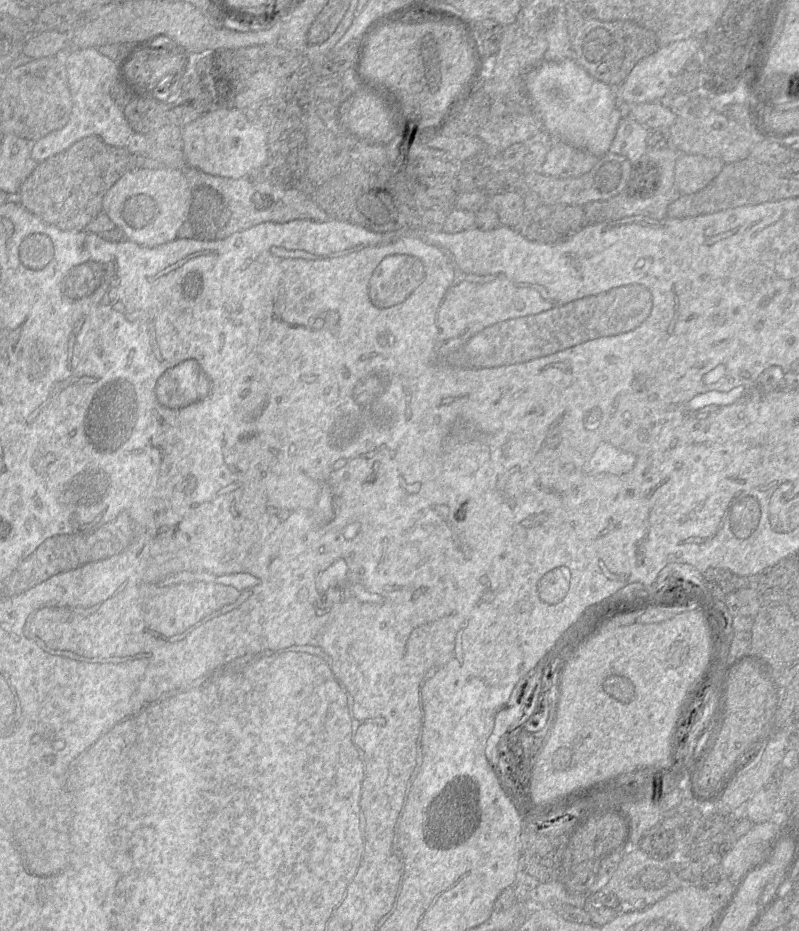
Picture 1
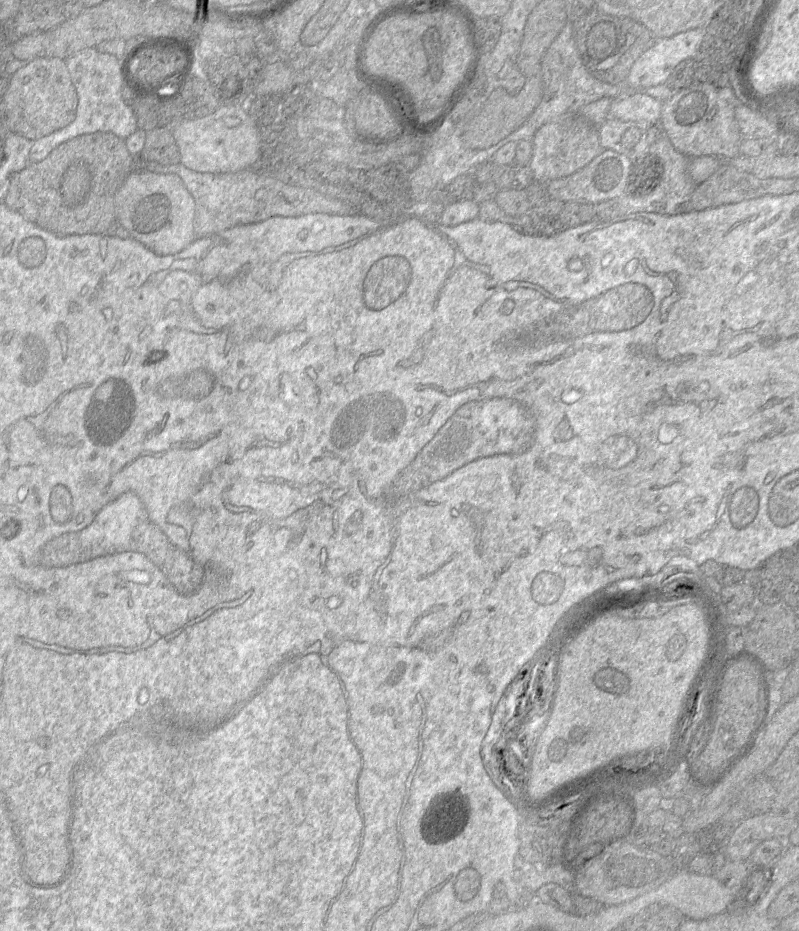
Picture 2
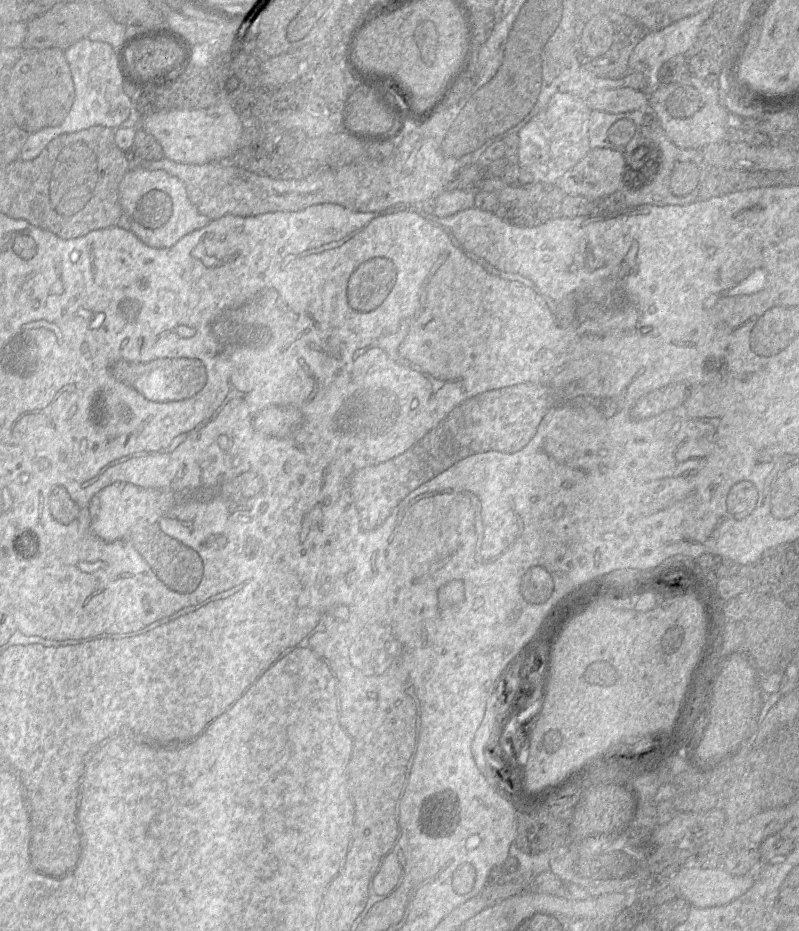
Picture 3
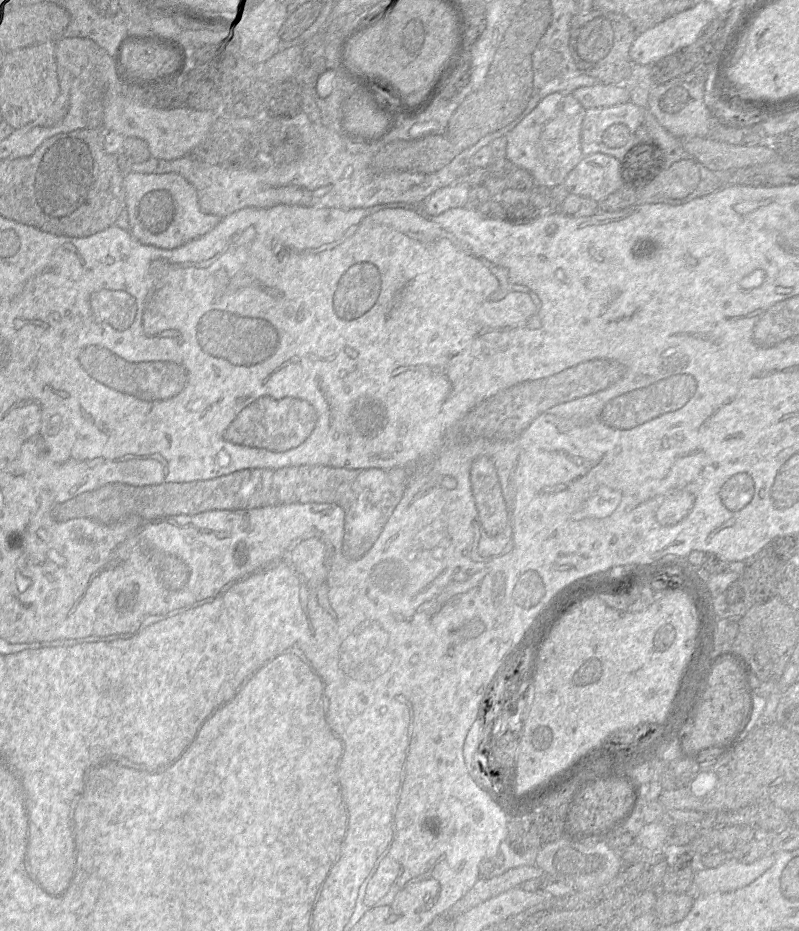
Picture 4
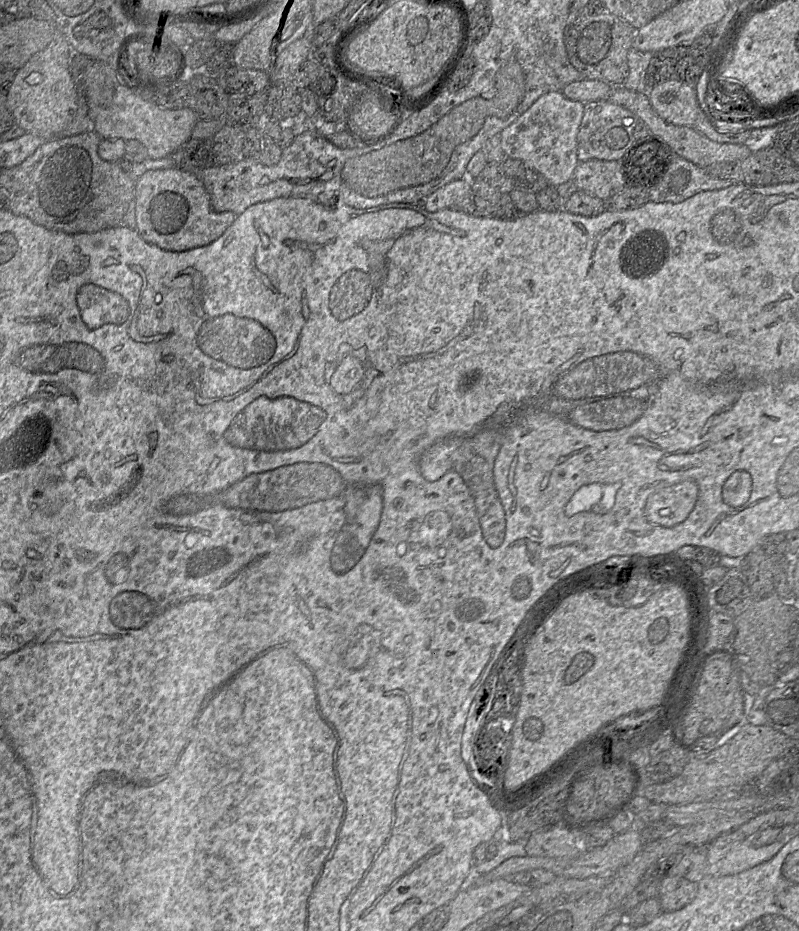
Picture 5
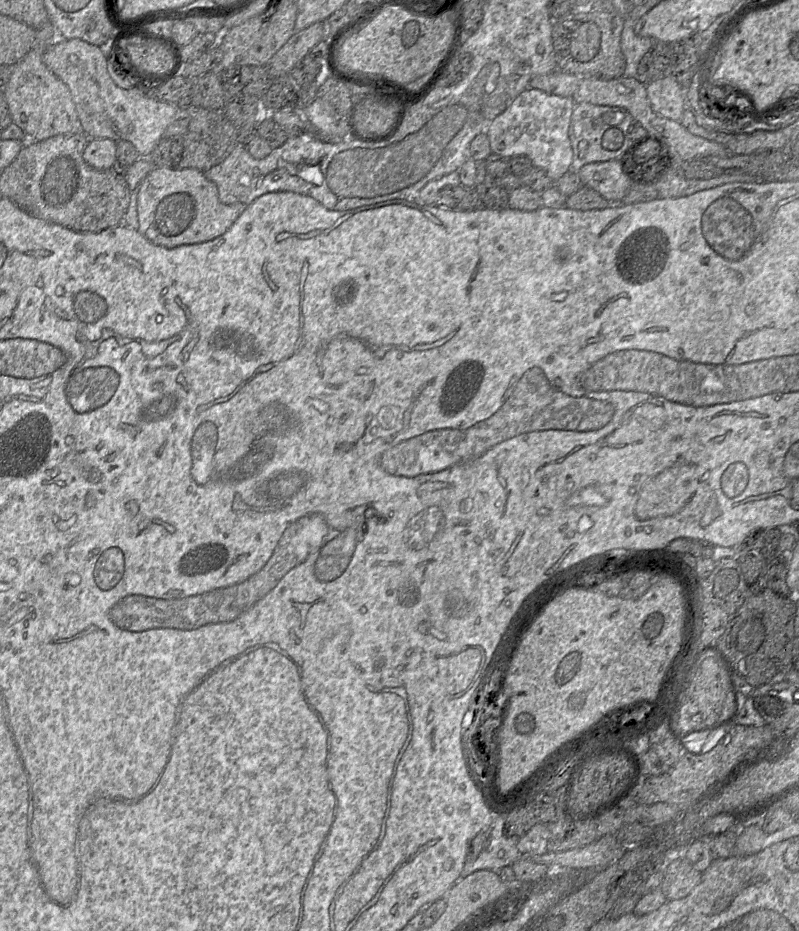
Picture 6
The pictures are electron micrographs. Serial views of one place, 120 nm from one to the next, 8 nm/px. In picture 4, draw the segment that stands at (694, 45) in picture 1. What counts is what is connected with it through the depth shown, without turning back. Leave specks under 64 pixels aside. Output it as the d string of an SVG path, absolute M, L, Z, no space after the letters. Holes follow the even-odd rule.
M702 1L687 10L668 17L636 37L630 49L632 63L651 66L663 58L678 53L695 43L702 29L719 17L720 7L716 7L708 1Z

